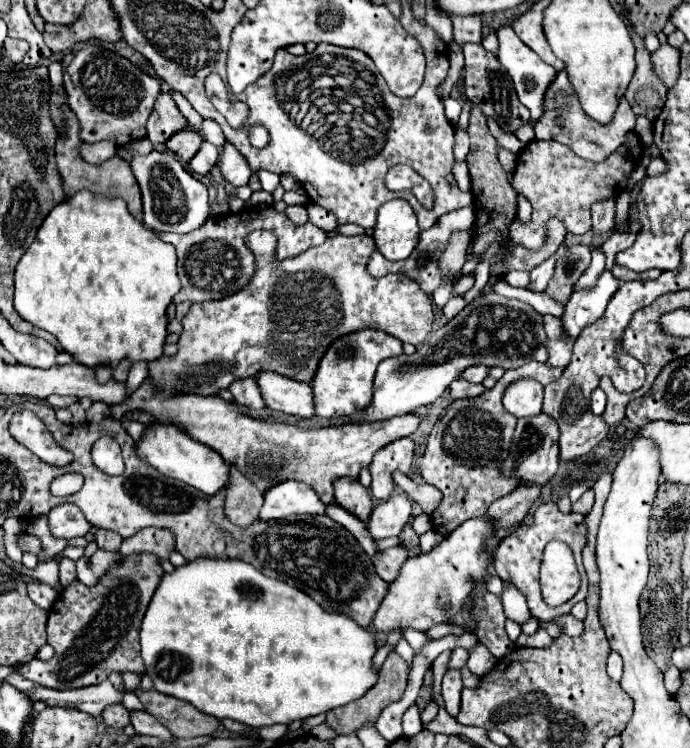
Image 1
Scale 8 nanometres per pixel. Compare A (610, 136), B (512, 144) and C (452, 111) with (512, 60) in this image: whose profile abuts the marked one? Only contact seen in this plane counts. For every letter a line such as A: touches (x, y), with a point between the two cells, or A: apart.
A: touches (542, 105)
B: touches (518, 139)
C: apart

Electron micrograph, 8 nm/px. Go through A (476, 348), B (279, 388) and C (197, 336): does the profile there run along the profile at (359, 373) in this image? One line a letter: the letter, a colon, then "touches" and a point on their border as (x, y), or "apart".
A: touches (371, 385)
B: touches (312, 398)
C: touches (348, 334)

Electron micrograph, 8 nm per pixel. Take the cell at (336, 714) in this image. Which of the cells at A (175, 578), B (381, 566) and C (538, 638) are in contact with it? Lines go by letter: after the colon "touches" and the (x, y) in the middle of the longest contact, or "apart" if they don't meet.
A: touches (355, 699)
B: apart
C: apart

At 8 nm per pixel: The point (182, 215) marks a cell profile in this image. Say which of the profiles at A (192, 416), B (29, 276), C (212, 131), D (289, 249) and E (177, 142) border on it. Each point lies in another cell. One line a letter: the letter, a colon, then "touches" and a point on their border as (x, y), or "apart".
A: apart
B: touches (149, 227)
C: apart
D: touches (186, 232)
E: touches (177, 157)

